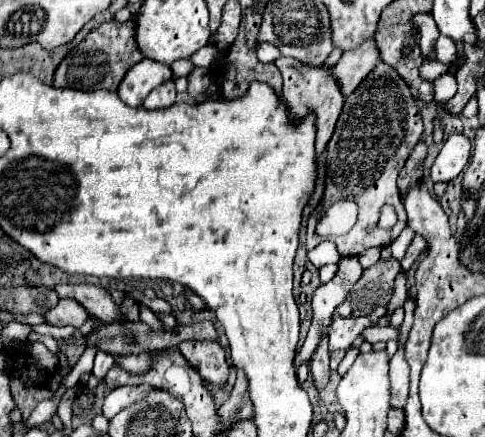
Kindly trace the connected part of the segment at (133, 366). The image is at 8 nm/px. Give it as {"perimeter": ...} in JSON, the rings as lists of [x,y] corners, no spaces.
{"perimeter":[[[129,354],[129,356],[117,356],[115,362],[117,362],[121,368],[125,368],[127,372],[141,374],[141,372],[147,372],[147,370],[149,370],[151,354]]]}

